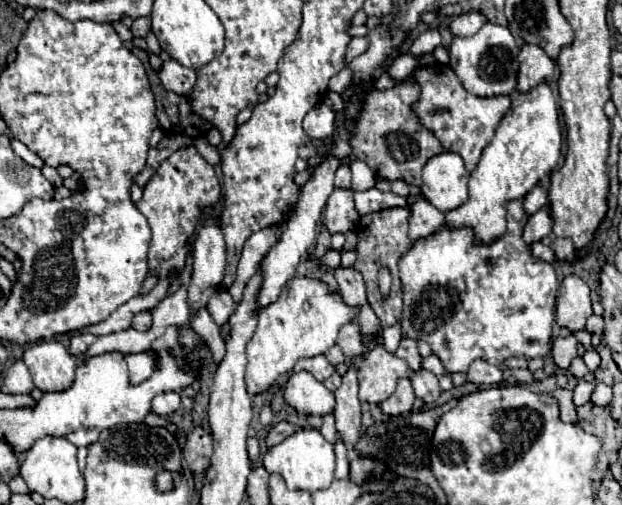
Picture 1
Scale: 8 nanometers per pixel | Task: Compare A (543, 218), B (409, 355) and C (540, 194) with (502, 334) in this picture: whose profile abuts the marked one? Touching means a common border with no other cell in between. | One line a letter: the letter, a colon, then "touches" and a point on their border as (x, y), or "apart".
A: touches (522, 232)
B: touches (410, 338)
C: touches (523, 208)

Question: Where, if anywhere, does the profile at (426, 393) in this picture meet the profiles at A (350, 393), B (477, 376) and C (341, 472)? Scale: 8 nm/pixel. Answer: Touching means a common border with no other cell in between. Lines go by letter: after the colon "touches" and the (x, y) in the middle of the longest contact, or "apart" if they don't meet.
A: apart
B: apart
C: apart

